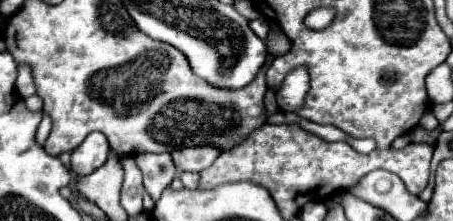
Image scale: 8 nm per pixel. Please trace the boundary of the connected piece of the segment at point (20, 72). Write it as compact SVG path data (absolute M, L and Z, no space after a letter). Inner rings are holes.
M27 65L17 67L17 93L25 99L35 93L35 81L31 75L31 69Z

